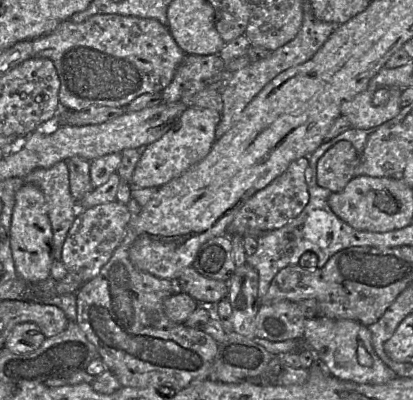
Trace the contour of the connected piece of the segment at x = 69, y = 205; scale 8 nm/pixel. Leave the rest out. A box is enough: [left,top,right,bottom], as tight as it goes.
[23,161,80,260]

